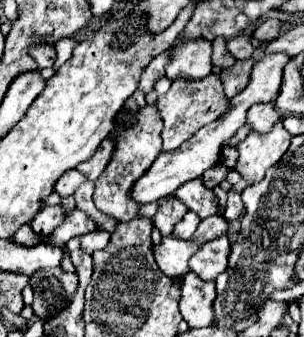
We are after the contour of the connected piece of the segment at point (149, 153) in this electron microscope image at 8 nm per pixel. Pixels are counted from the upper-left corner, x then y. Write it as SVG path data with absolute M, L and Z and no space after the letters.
M144 105L136 111L136 117L132 117L132 113L124 113L120 111L114 117L114 125L126 125L120 133L116 133L114 139L114 153L110 163L106 165L104 173L96 179L96 189L94 189L94 205L110 215L116 217L118 221L130 221L136 217L138 213L138 205L130 199L130 189L134 185L136 179L140 179L144 175L144 171L154 163L154 159L160 155L162 151L162 139L160 139L160 131L162 131L162 119L158 115L158 109L154 105Z

